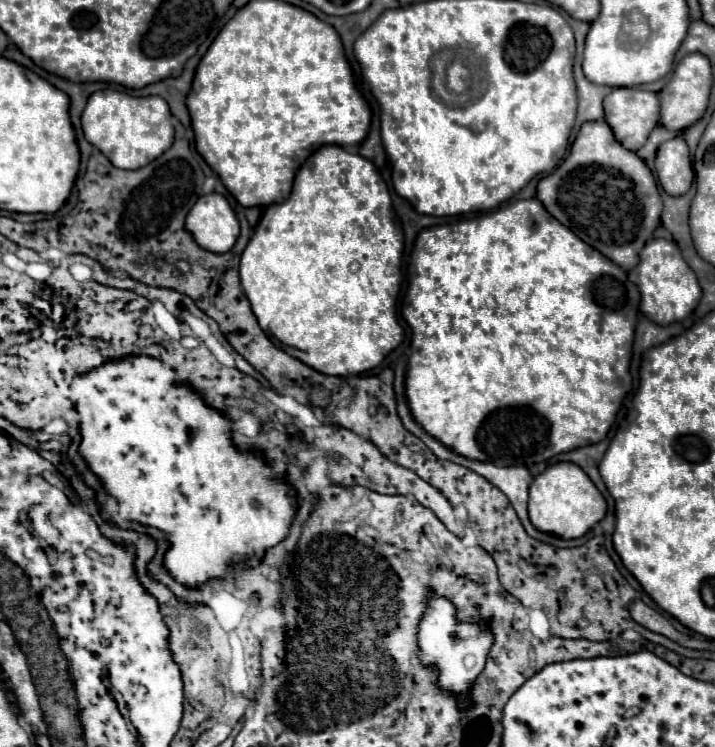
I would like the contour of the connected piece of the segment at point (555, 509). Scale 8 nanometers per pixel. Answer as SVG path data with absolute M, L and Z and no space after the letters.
M555 463L539 473L529 489L529 517L531 523L545 533L559 535L563 539L583 537L595 523L605 517L607 503L593 481L575 463Z

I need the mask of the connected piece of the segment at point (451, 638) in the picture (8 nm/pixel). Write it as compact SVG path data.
M431 589L427 591L427 609L417 627L417 657L425 667L433 667L437 671L437 687L453 693L457 697L459 711L465 713L471 707L471 687L485 669L485 661L495 637L489 619L483 619L481 623L467 623L457 621L455 615L457 609L447 597L437 595Z

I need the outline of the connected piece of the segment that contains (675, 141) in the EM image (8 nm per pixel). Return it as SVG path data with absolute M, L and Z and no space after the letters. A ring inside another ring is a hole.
M673 137L661 143L655 159L655 171L661 187L669 195L685 195L695 179L689 157L689 147L683 137Z

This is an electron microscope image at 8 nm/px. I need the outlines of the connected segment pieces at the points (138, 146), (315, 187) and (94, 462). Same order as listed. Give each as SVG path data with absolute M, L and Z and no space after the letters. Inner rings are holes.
M115 89L95 91L81 115L81 125L85 139L119 169L141 169L165 153L175 139L169 105L163 97L157 95L131 97Z
M325 145L313 152L313 155L303 163L303 167L297 171L293 191L285 203L279 205L269 205L265 209L265 215L261 217L253 237L249 239L247 249L243 251L239 264L240 283L243 291L251 303L251 309L263 329L263 333L281 349L285 349L289 355L295 359L303 361L305 365L313 367L319 373L325 375L339 375L339 377L349 377L349 375L361 375L365 371L371 371L377 367L385 355L389 355L395 347L401 345L404 338L403 327L397 321L397 295L399 295L399 285L401 285L401 253L403 253L403 231L399 227L399 221L391 209L391 197L385 181L381 179L377 167L361 157L358 153L348 152L339 145ZM359 261L361 271L351 271L351 263Z
M129 357L129 359L117 361L117 363L107 361L107 365L101 365L99 369L95 369L95 373L85 373L83 377L75 377L75 381L71 383L71 397L75 399L75 409L77 409L79 421L81 421L81 435L83 435L81 449L89 449L91 471L103 481L105 489L111 495L115 495L115 499L125 509L129 519L135 519L145 525L153 525L169 535L171 549L165 555L165 565L175 575L175 579L179 583L183 583L187 587L197 587L211 577L219 577L225 573L227 563L231 563L235 555L245 557L247 565L257 565L261 561L263 553L269 547L277 545L287 535L287 525L291 525L291 513L295 509L295 491L291 489L291 485L285 483L285 479L281 475L281 467L267 465L263 461L261 453L257 453L257 451L253 451L253 453L237 451L233 447L231 435L229 435L231 423L223 415L219 415L215 409L207 407L203 403L203 399L199 397L199 393L195 393L193 389L187 389L185 385L179 385L175 373L171 373L171 369L167 369L163 363L155 361L153 357Z

